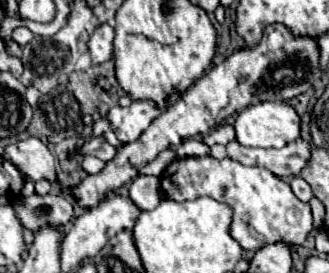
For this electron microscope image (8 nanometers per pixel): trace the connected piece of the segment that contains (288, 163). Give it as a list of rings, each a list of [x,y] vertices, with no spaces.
[[[303,138],[289,142],[279,150],[247,148],[247,146],[241,146],[239,142],[229,142],[227,154],[231,160],[243,166],[263,166],[279,178],[291,178],[291,176],[299,176],[301,170],[307,166],[311,158],[311,148],[313,148],[311,142],[305,142]]]

